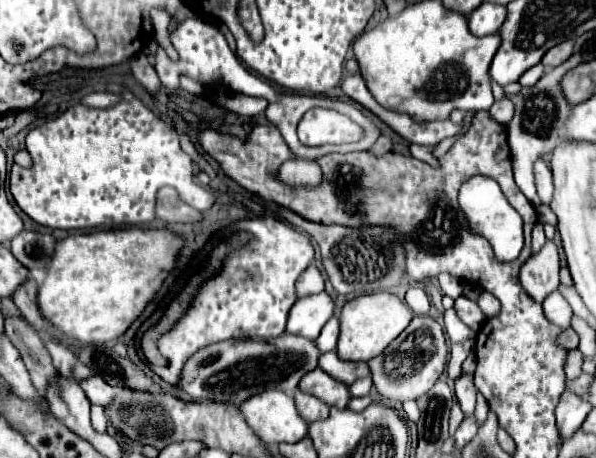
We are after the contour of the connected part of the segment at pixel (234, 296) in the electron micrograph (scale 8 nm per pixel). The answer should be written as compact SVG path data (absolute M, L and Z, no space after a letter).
M264 214L236 221L230 228L239 227L251 232L255 240L235 250L219 276L205 282L193 300L193 308L181 318L181 322L159 338L159 352L169 360L169 366L151 366L165 382L177 384L181 368L189 356L213 342L227 338L259 338L269 340L285 332L287 314L297 300L295 280L313 262L313 246L309 238L274 215Z

